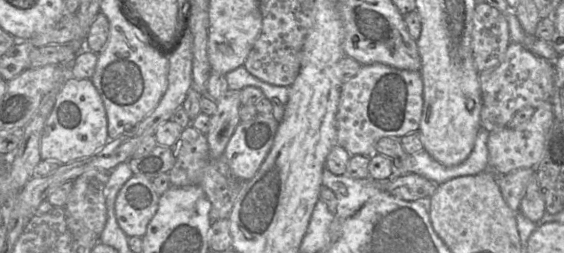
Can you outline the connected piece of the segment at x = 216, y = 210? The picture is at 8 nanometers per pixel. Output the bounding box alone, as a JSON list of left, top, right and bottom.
[168,125,245,221]

